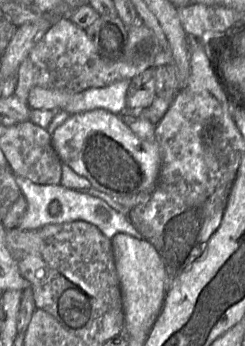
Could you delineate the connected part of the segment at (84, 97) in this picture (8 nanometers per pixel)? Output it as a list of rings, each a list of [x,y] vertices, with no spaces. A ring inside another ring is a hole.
[[[120,80],[104,87],[77,93],[61,110],[72,114],[104,109],[118,115],[126,109],[126,94],[130,80]]]

